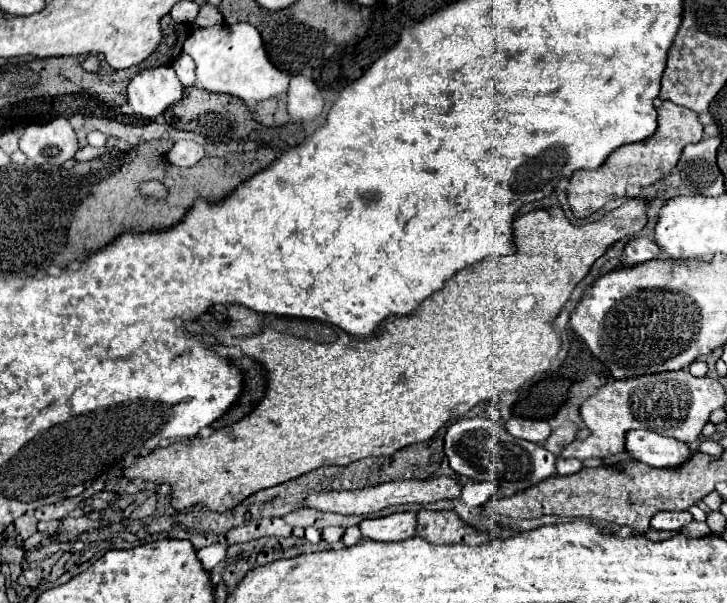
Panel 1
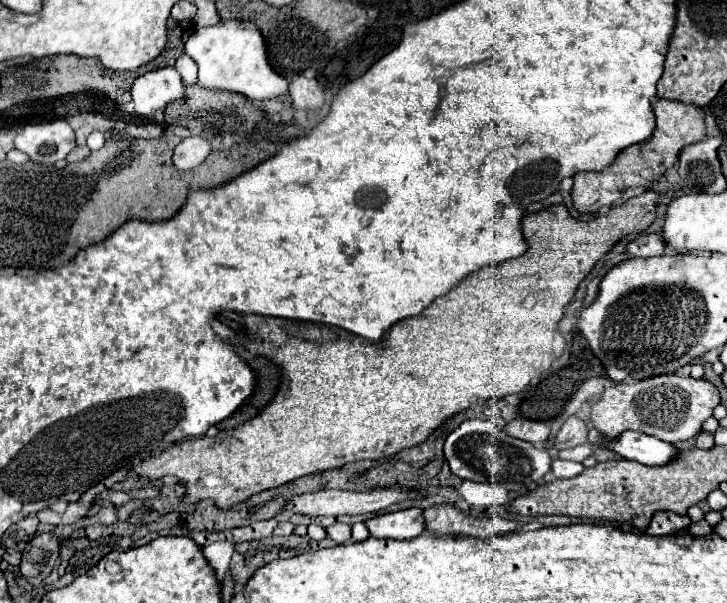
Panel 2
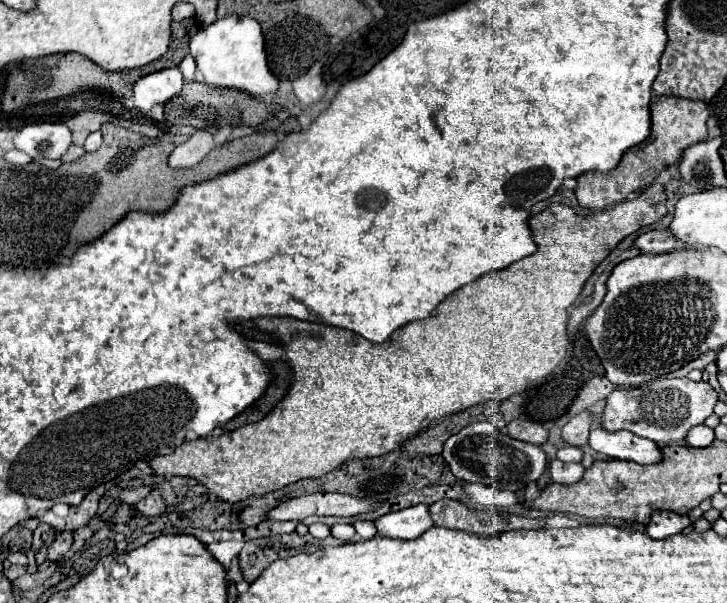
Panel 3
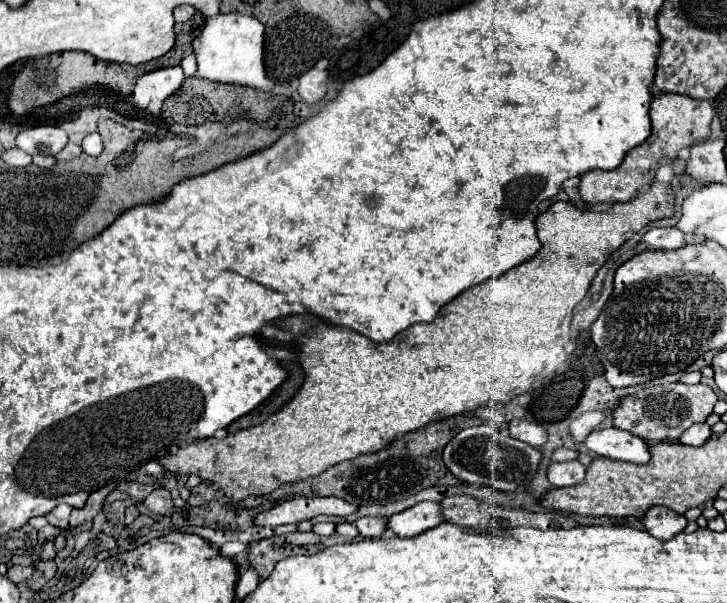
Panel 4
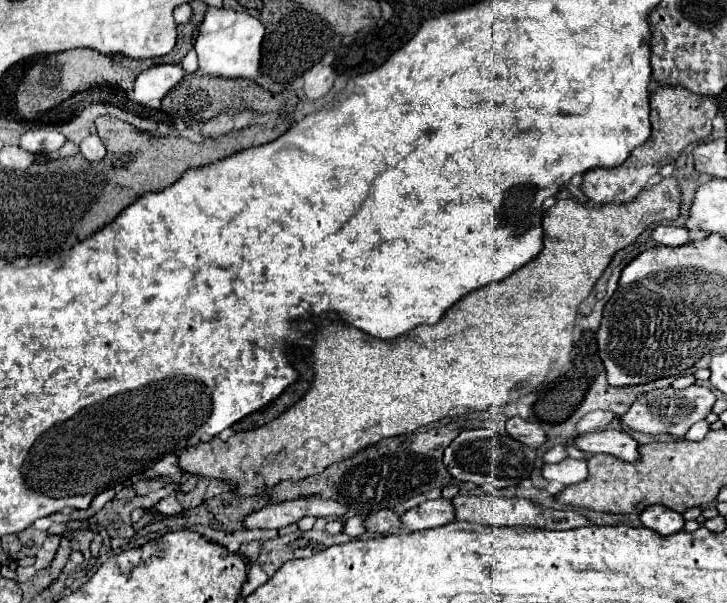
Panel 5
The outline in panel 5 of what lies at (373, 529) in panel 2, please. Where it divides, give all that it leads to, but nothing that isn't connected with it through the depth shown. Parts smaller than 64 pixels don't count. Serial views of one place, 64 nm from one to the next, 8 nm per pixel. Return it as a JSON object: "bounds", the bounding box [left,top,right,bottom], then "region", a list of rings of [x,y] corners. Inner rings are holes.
{"bounds":[402,498,456,532],"region":[[[438,498],[438,500],[428,500],[406,514],[402,514],[402,530],[416,532],[416,530],[428,530],[436,526],[446,526],[452,520],[456,520],[456,512],[452,512],[452,502]]]}

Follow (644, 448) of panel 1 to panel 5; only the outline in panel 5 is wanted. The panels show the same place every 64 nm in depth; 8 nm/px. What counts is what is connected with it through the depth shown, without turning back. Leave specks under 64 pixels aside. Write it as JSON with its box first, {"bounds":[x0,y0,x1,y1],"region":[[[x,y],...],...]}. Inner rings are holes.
{"bounds":[570,430,638,462],"region":[[[602,430],[602,432],[588,432],[584,436],[576,436],[570,444],[586,454],[614,454],[622,460],[636,462],[638,456],[638,442],[620,430]]]}

